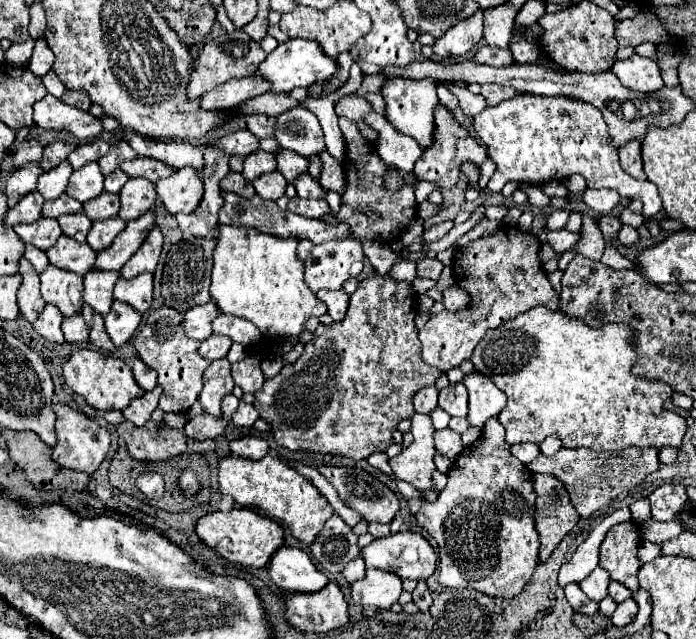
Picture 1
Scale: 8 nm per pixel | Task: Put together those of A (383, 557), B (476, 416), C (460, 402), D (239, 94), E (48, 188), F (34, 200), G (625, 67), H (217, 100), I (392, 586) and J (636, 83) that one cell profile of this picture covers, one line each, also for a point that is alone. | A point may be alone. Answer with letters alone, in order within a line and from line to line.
A
B
C
D H
E
F
G J
I

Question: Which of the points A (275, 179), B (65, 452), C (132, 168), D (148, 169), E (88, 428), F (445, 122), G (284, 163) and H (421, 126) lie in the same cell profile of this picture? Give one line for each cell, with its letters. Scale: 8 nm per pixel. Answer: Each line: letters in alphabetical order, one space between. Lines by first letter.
A
B E
C D
F
G
H

